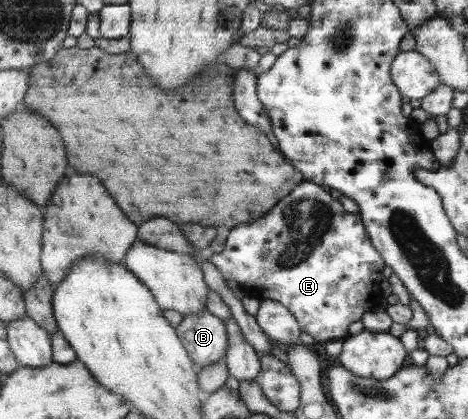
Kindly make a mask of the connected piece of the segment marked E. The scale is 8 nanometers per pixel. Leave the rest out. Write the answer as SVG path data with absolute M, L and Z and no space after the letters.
M304 181L277 201L262 217L228 230L223 250L214 253L208 260L225 280L237 282L241 295L258 301L269 299L282 303L298 318L302 331L316 342L342 340L343 336L348 336L347 324L360 320L363 312L379 310L385 302L385 296L379 292L385 262L370 238L365 236L363 225L359 214L346 212L339 201L331 197L328 189Z

